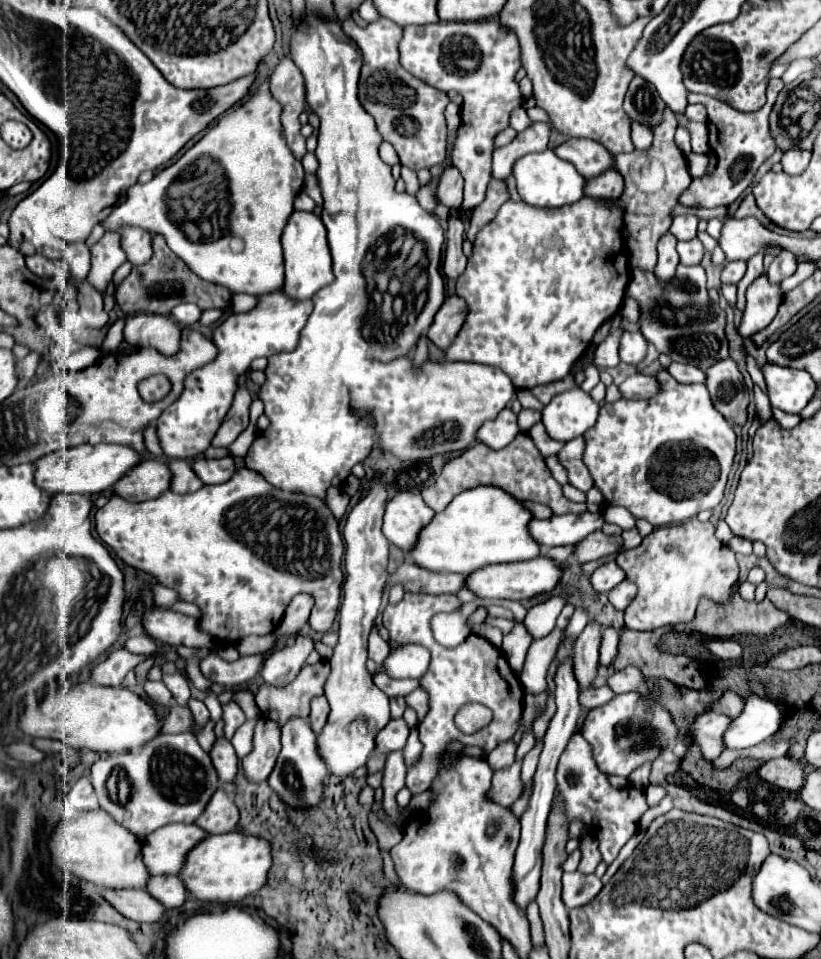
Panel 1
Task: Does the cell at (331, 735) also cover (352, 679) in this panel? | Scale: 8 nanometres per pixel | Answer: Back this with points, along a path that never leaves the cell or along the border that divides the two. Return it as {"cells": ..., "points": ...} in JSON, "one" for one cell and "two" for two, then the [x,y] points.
{"cells":"one","points":[[346,708]]}

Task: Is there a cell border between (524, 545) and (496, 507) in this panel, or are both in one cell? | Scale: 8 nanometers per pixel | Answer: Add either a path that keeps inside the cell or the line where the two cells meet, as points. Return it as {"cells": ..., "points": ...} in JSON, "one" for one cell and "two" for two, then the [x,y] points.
{"cells":"one","points":[[510,551]]}

